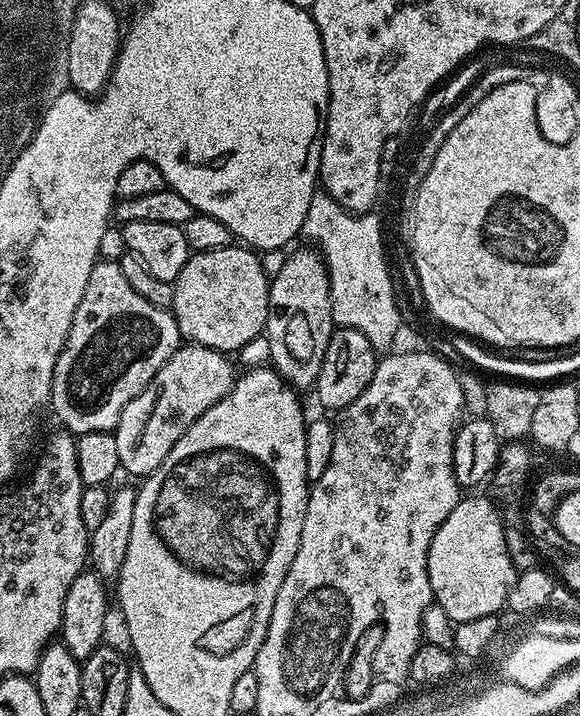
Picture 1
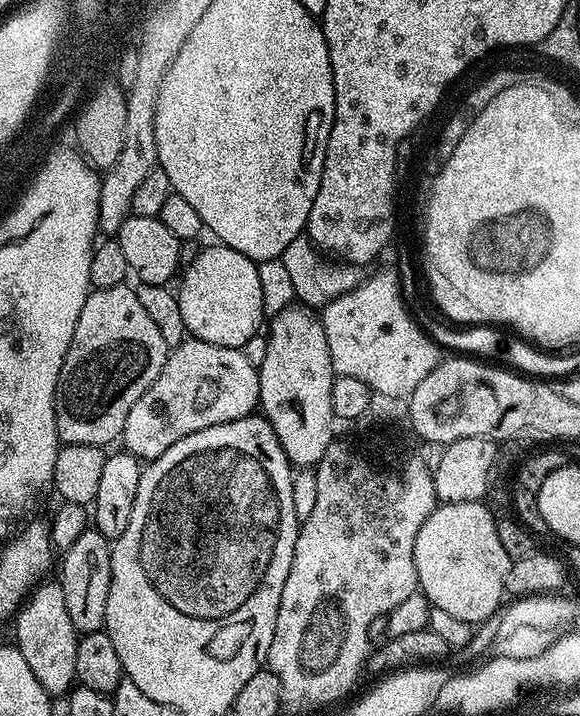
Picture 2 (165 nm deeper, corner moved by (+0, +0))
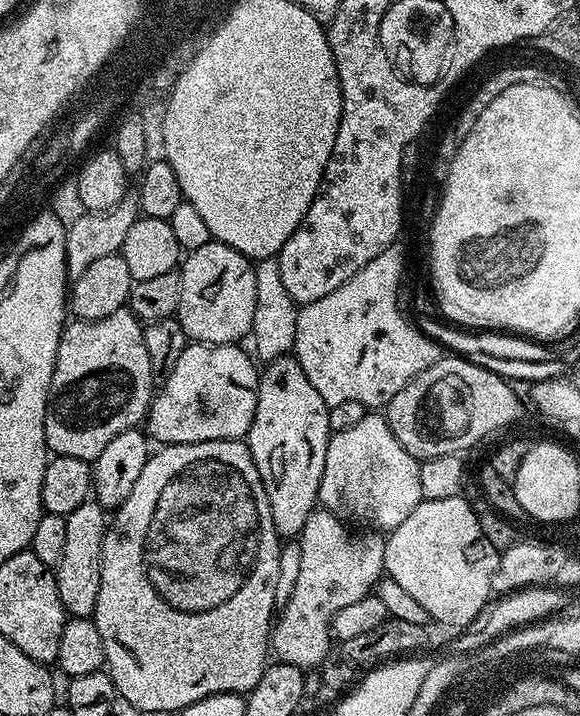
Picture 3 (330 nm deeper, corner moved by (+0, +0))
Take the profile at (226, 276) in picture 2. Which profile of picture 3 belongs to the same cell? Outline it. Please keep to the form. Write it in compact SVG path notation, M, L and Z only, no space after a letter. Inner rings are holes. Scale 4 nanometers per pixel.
M212 239L206 246L198 246L198 250L187 253L186 262L179 265L178 271L182 278L178 319L189 341L236 344L251 333L256 273L253 261L238 250Z

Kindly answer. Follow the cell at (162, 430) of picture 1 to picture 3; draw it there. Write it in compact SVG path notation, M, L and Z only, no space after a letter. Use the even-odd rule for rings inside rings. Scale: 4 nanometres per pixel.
M189 343L178 357L178 366L170 370L170 378L162 381L152 397L146 413L147 435L164 446L247 437L260 385L260 372L249 356L236 344Z

